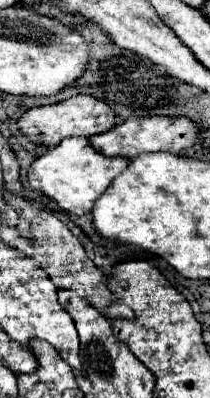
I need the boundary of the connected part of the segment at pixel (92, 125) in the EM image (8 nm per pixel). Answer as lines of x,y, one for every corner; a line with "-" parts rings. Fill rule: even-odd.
77,94
71,96
63,102
57,104
47,104
47,106
35,106
29,108
21,114
21,118
17,120
17,128
25,134
27,140
31,140
33,144
39,146
57,146
57,142
61,142
63,138
71,138
71,136
93,136
93,134
101,134
109,128
115,126
115,114
113,110
109,110
109,106
89,94

